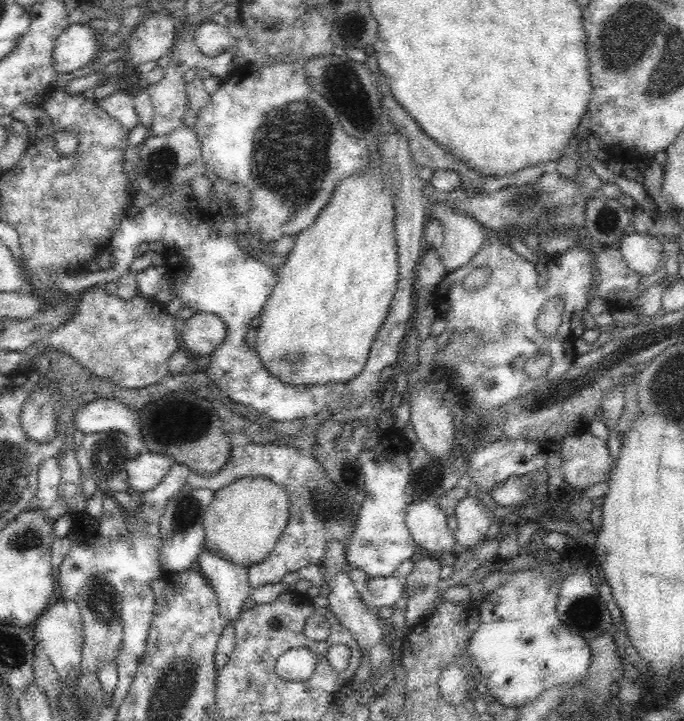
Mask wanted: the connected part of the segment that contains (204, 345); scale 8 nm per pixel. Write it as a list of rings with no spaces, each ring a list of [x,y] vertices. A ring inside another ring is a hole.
[[[196,312],[183,322],[180,340],[191,358],[208,356],[226,336],[224,321],[212,313]]]

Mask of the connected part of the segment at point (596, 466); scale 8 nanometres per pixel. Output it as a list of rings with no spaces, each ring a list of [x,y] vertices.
[[[587,430],[566,436],[556,447],[561,453],[564,481],[573,488],[582,491],[609,478],[608,474],[612,472],[612,460],[606,440],[593,436]]]

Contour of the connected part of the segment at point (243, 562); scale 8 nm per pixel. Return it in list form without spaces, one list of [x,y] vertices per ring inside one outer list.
[[[257,477],[238,480],[214,493],[205,510],[205,550],[214,556],[248,568],[273,552],[288,524],[288,493],[274,482]]]

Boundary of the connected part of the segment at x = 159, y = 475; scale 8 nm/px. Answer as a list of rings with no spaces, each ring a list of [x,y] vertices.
[[[140,454],[125,467],[129,488],[138,492],[152,490],[174,467],[175,460],[160,454]]]

